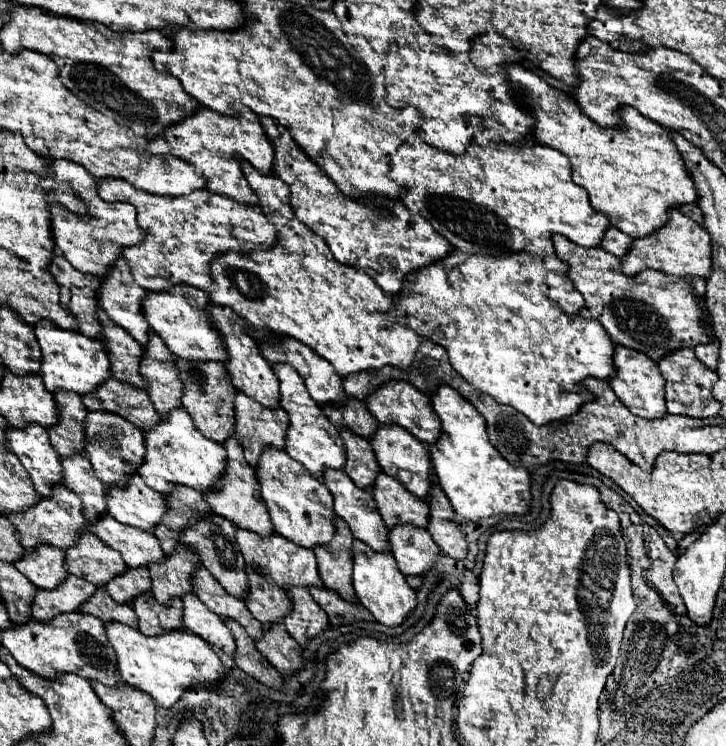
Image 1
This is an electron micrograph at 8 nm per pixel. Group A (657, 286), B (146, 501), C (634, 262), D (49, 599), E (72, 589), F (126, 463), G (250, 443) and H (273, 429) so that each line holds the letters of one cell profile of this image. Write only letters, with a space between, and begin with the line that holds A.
A
B
C
D E
F
G H

